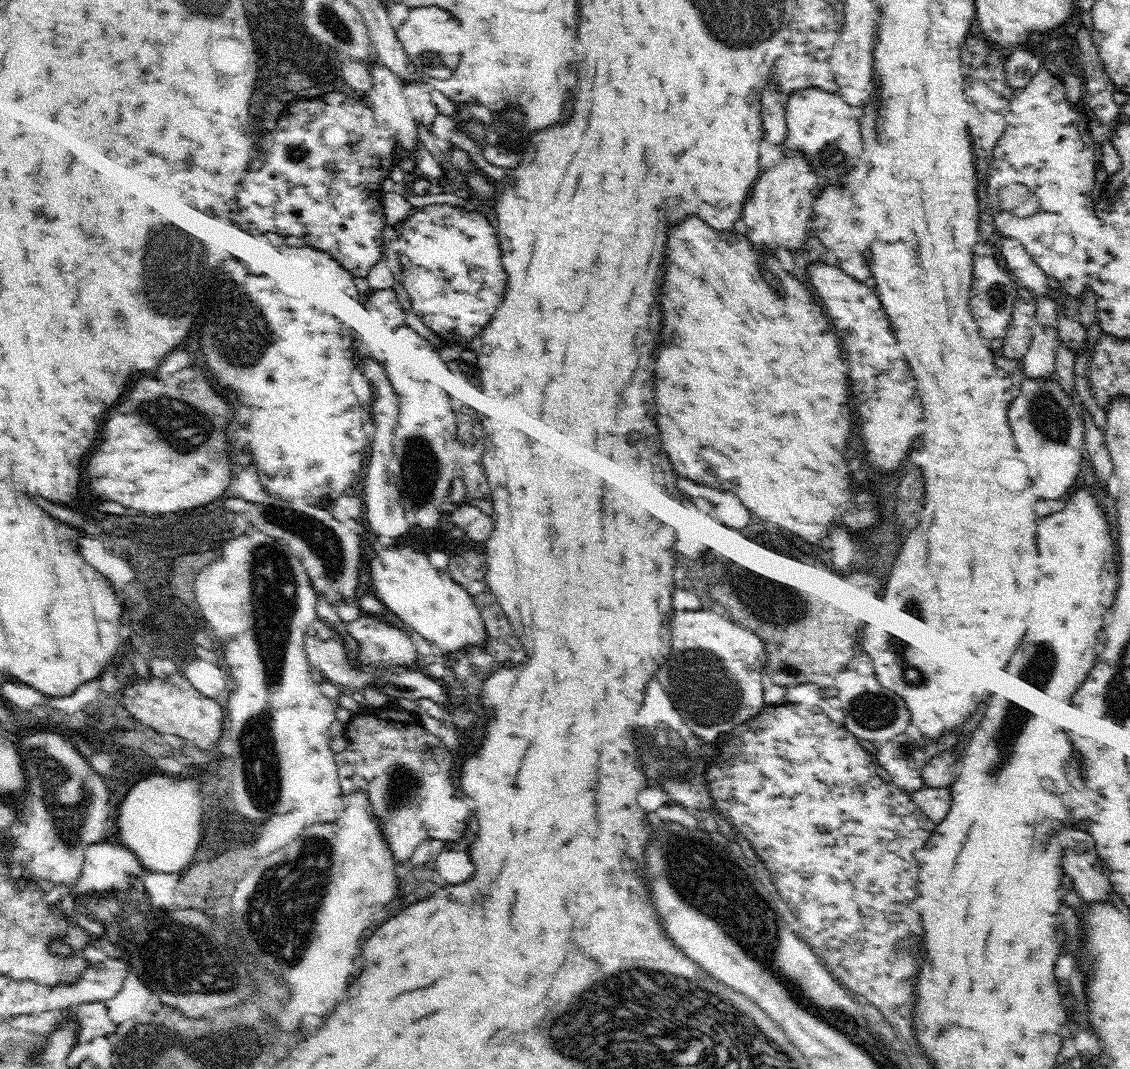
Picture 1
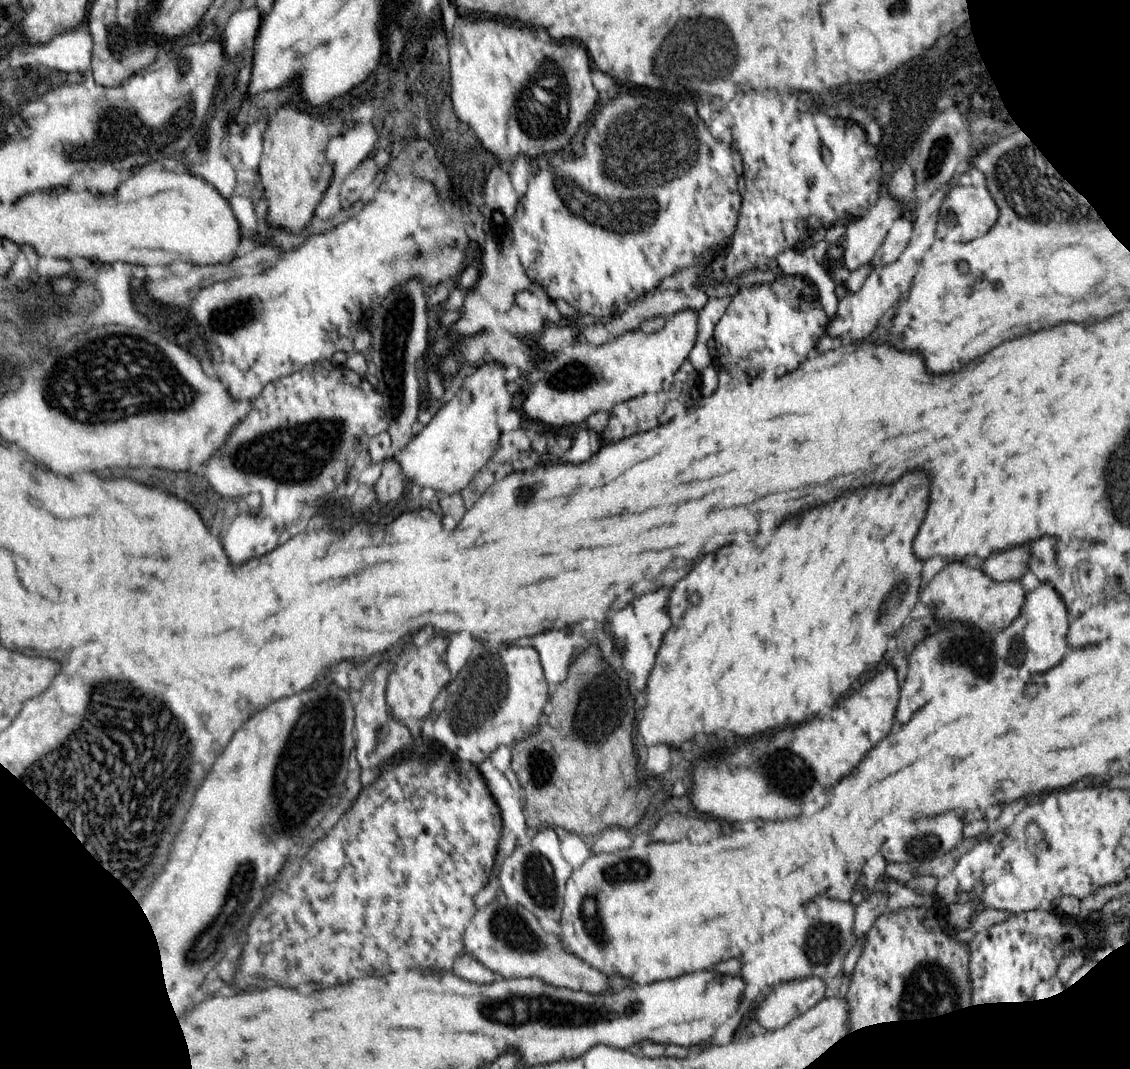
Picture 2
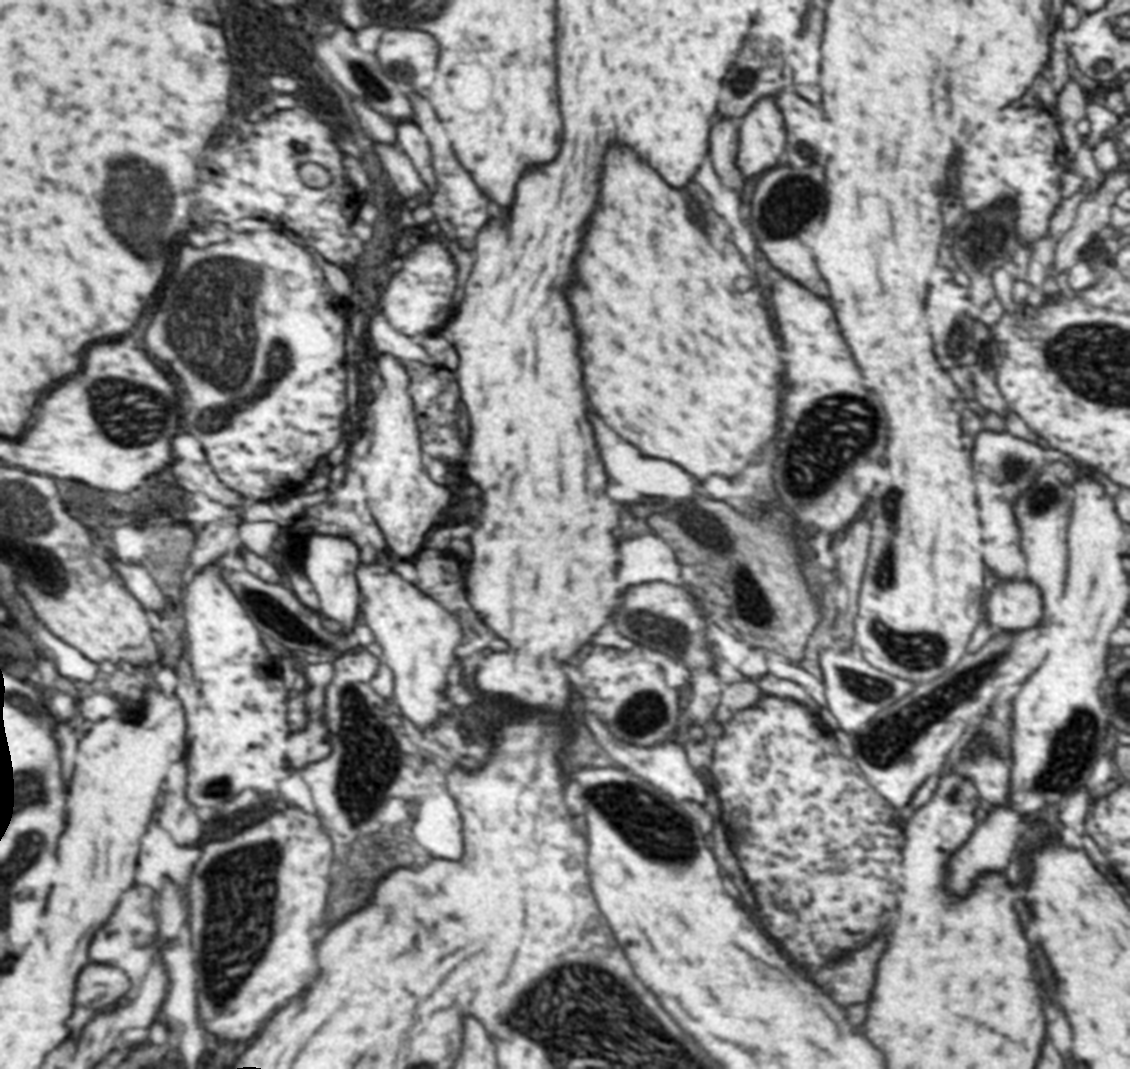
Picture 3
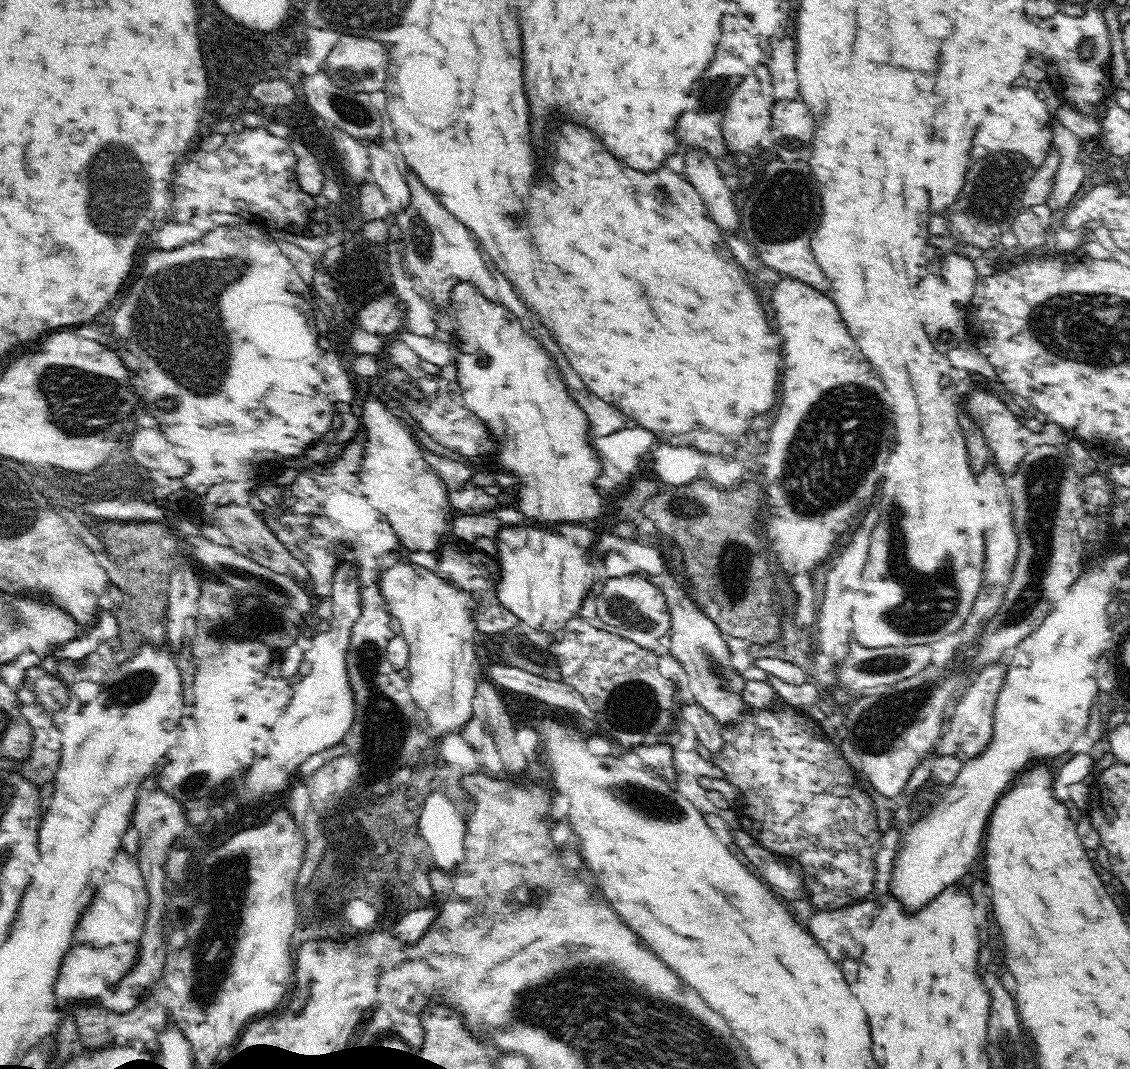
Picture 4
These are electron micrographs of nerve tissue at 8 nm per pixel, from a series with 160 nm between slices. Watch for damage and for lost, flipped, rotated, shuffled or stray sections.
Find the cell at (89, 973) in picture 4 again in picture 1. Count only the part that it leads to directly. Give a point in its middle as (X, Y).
(93, 1021)

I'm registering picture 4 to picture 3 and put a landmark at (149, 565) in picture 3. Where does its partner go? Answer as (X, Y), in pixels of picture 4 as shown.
(146, 558)

